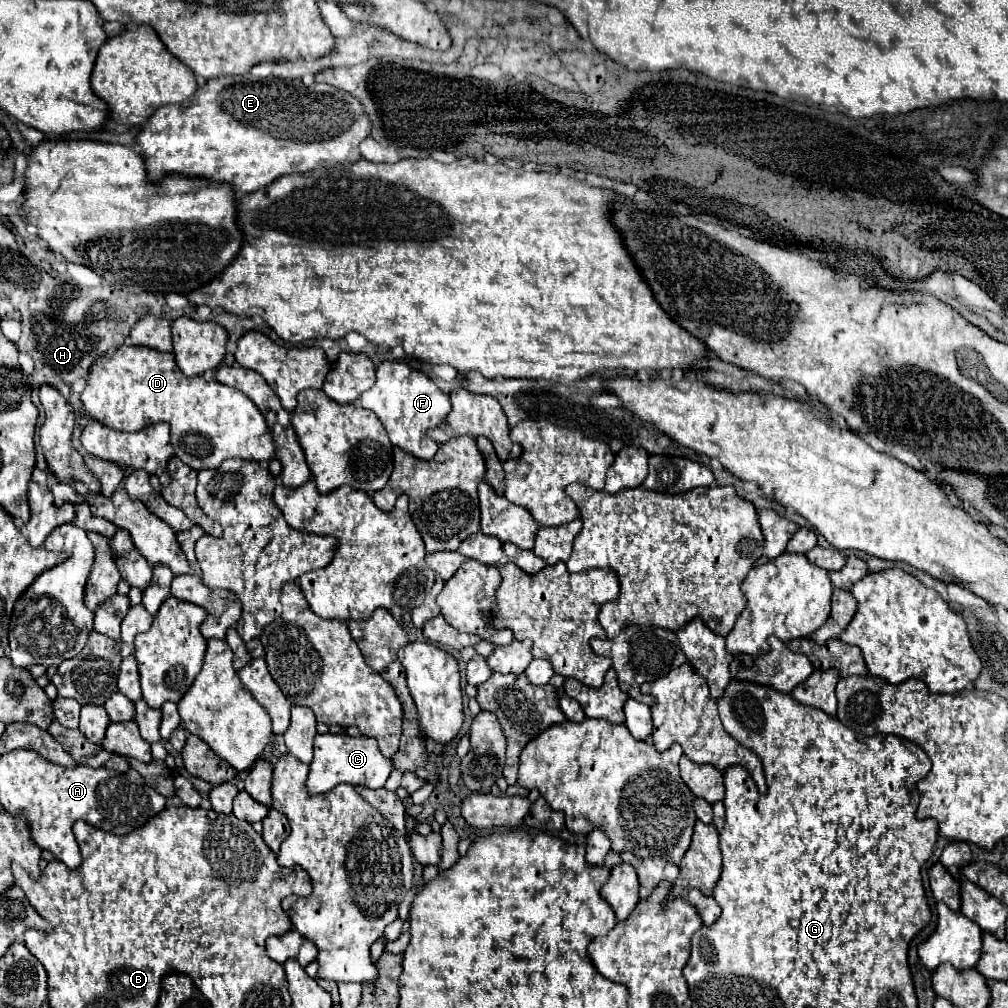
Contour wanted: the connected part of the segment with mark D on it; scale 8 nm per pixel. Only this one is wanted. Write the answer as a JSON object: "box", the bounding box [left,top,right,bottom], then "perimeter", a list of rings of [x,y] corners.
{"box":[81,346,275,470],"perimeter":[[[121,346],[111,356],[103,356],[95,360],[89,368],[87,386],[81,394],[81,402],[91,418],[121,432],[137,432],[147,424],[167,422],[171,426],[171,444],[175,456],[193,470],[219,468],[219,464],[227,458],[243,458],[255,462],[269,462],[271,458],[275,458],[275,448],[273,448],[275,444],[255,404],[251,404],[251,400],[247,400],[243,392],[235,392],[233,388],[219,384],[215,378],[183,376],[171,352],[159,352],[145,346]]]}

